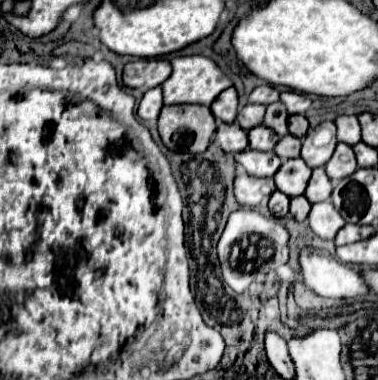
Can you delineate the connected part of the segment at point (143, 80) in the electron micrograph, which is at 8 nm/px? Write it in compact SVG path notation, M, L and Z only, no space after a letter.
M138 59L124 67L122 81L126 87L152 89L162 85L172 73L172 65L166 59Z

